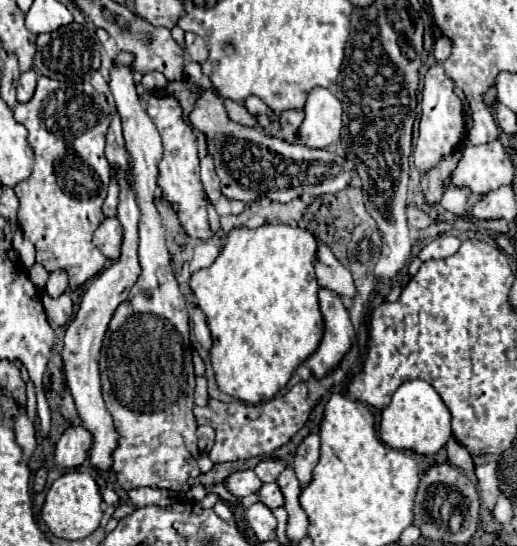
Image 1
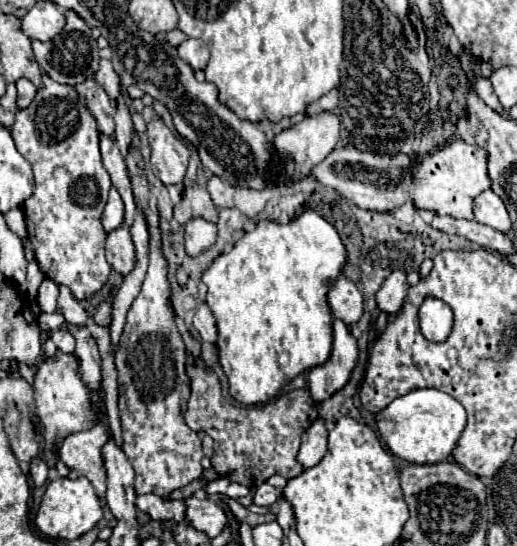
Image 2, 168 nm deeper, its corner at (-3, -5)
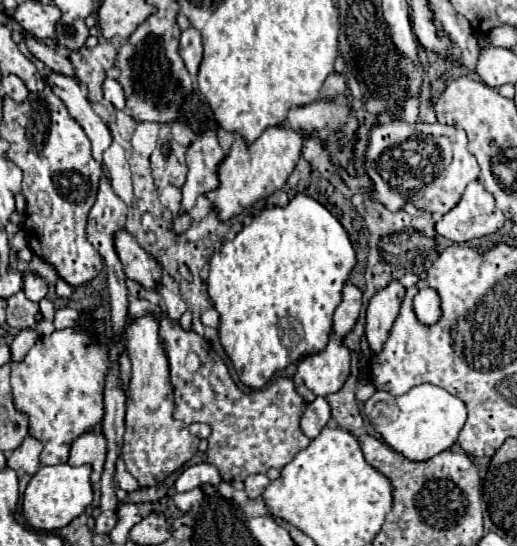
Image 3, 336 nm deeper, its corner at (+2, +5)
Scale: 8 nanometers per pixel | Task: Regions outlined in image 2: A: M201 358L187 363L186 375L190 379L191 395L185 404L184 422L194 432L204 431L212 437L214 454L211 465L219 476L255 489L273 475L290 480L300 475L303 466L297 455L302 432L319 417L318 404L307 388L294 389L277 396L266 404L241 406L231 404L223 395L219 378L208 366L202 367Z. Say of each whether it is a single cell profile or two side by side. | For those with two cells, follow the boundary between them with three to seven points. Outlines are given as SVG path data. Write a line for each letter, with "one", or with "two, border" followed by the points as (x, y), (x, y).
A: one

